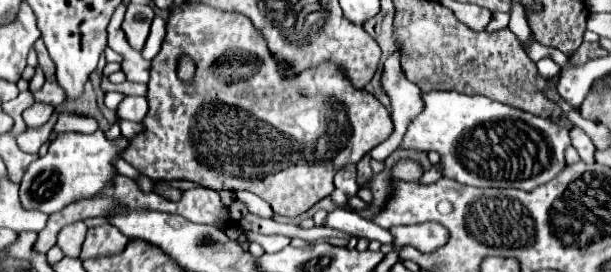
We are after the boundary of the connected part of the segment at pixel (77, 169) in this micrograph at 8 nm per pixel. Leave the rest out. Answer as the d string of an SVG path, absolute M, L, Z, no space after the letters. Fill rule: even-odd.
M97 130L93 134L73 134L73 132L61 134L59 138L55 138L51 142L49 152L43 158L37 158L35 162L31 162L27 166L27 172L23 174L23 180L21 180L21 186L19 186L21 206L25 210L39 210L39 212L51 214L51 212L59 212L63 206L71 204L73 200L89 198L89 196L97 194L117 176L117 170L111 166L111 160L117 158L125 148L127 148L127 140L123 136L119 136L117 140L107 140L101 130Z

